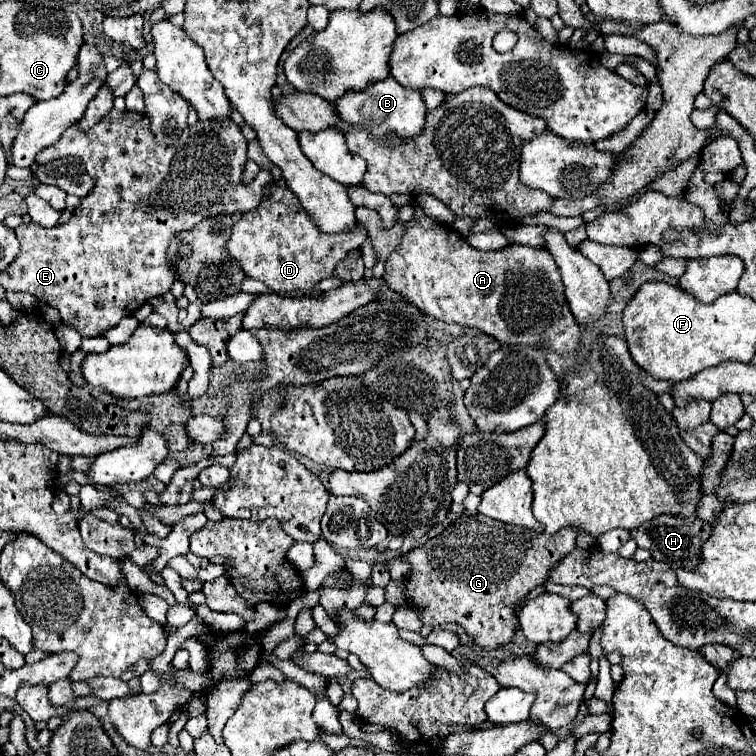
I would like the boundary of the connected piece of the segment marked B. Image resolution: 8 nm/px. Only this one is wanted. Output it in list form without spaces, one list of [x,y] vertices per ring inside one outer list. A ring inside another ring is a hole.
[[[394,77],[376,81],[370,89],[364,89],[360,93],[348,91],[334,103],[334,111],[344,127],[358,125],[366,129],[378,143],[382,143],[388,135],[396,135],[398,139],[412,139],[420,135],[426,115],[426,107],[422,103],[420,93],[416,93],[414,89],[404,89],[400,83],[394,81]]]

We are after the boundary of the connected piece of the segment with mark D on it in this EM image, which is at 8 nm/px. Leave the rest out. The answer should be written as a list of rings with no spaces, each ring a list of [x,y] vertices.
[[[272,181],[266,189],[264,189],[264,199],[260,201],[260,205],[248,213],[244,213],[240,217],[240,221],[236,221],[232,225],[232,235],[228,239],[228,243],[224,245],[224,251],[230,259],[234,259],[240,269],[244,271],[246,277],[258,279],[262,281],[270,291],[274,293],[290,293],[290,291],[304,291],[304,295],[308,297],[320,297],[322,293],[316,291],[314,287],[324,279],[330,277],[336,269],[336,265],[356,247],[360,247],[366,239],[366,229],[360,223],[354,223],[348,231],[342,233],[324,233],[320,231],[320,227],[314,223],[314,219],[310,217],[310,213],[302,207],[300,199],[288,189],[288,187],[280,187],[276,181]]]

